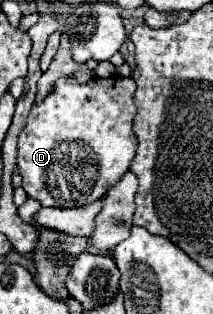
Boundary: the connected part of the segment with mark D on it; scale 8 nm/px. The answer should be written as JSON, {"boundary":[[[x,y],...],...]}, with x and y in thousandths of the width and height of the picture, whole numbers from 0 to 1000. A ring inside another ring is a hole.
{"boundary":[[[521,239],[502,252],[437,245],[408,264],[362,264],[352,245],[268,252],[249,290],[183,328],[155,328],[80,462],[80,538],[108,564],[108,602],[127,627],[183,640],[211,659],[390,659],[455,634],[484,634],[502,602],[531,596],[606,538],[624,487],[643,475],[643,436],[624,424],[634,341],[634,258],[615,245]]]}

